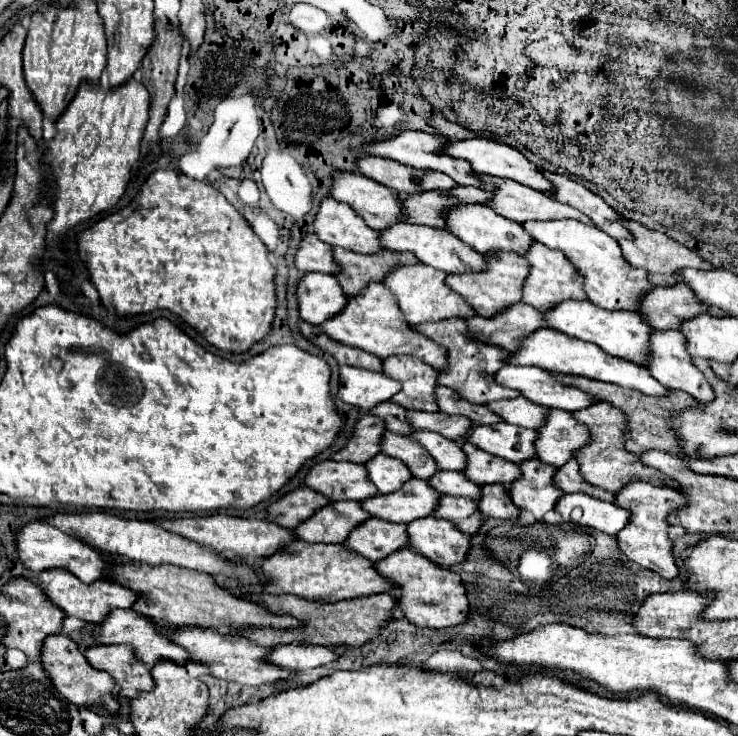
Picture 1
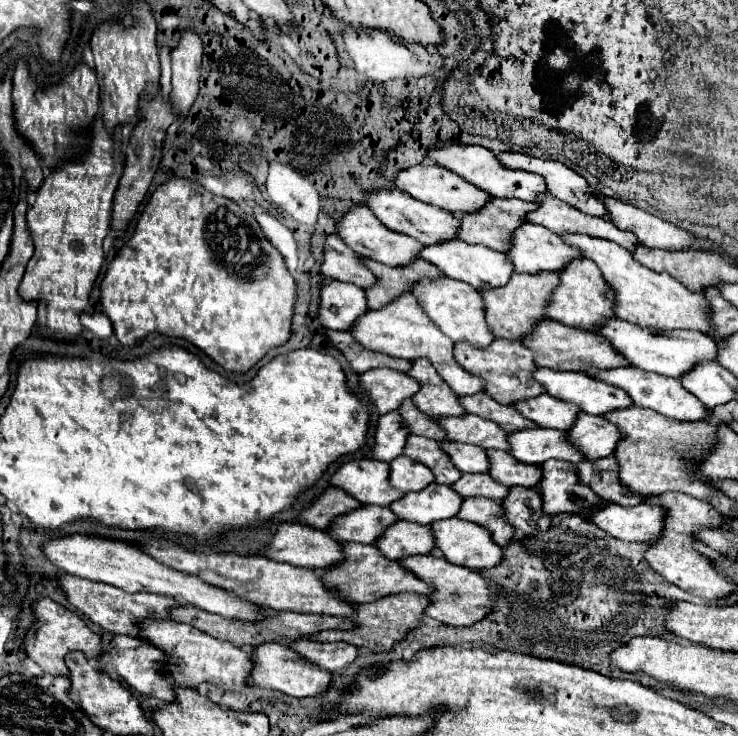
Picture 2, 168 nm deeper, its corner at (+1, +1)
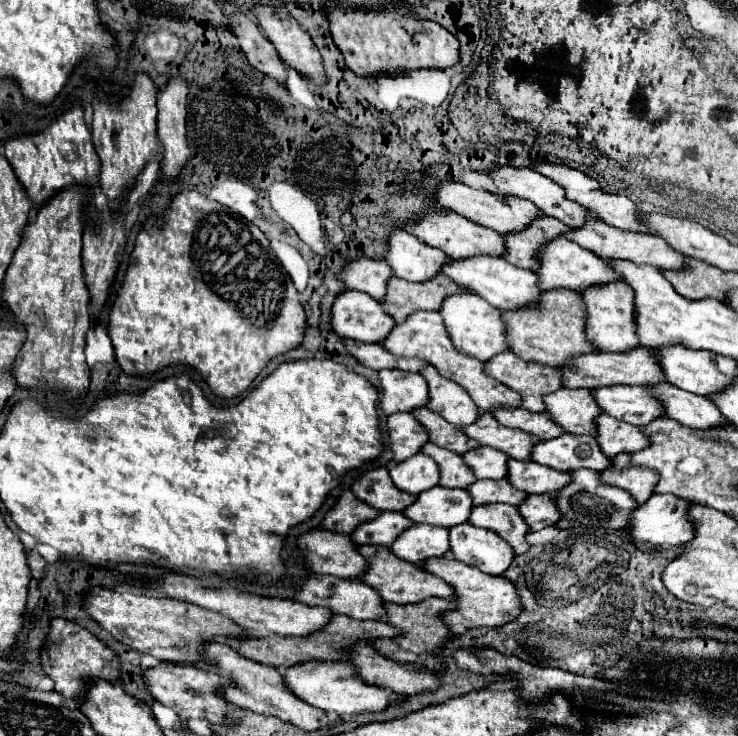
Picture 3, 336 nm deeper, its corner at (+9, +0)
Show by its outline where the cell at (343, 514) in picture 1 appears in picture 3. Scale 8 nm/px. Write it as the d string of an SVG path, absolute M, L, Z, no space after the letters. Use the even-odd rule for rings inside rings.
M379 513L379 517L361 523L353 533L351 539L357 545L391 545L395 541L395 537L407 529L409 525L413 525L411 521L407 521L401 513Z

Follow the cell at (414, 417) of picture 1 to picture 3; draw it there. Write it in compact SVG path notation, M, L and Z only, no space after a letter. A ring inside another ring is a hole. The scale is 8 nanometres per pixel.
M481 413L475 423L463 427L463 433L475 439L479 445L489 445L519 461L529 461L531 447L533 443L537 443L537 439L525 431L499 425L499 421L491 417L491 413Z

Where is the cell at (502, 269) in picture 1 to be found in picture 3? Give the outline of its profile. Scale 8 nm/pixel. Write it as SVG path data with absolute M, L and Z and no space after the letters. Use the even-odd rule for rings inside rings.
M569 289L541 291L539 299L517 311L501 311L509 351L525 361L557 367L577 353L589 353L597 347L585 339L585 309L581 297Z

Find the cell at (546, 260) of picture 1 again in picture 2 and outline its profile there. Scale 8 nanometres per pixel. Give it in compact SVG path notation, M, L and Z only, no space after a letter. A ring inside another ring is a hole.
M587 258L577 260L573 264L569 264L569 268L565 268L565 272L559 272L559 276L561 276L561 284L553 292L553 298L549 302L551 306L547 308L547 314L551 320L557 320L561 324L581 328L587 332L595 332L595 328L599 328L607 320L615 318L615 312L613 312L615 294L613 294L611 286L605 282L601 270L597 268L597 264L593 260L587 260Z

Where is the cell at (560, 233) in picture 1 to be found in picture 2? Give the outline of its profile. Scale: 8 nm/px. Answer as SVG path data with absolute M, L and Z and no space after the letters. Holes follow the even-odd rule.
M563 236L565 242L581 248L585 258L593 260L607 284L617 294L617 318L631 322L641 328L657 328L657 330L697 330L707 336L713 336L713 324L711 324L711 312L709 312L709 300L703 294L687 290L683 284L679 284L673 276L665 272L655 272L645 266L641 266L631 252L625 252L625 248L607 242L597 240L591 236Z

